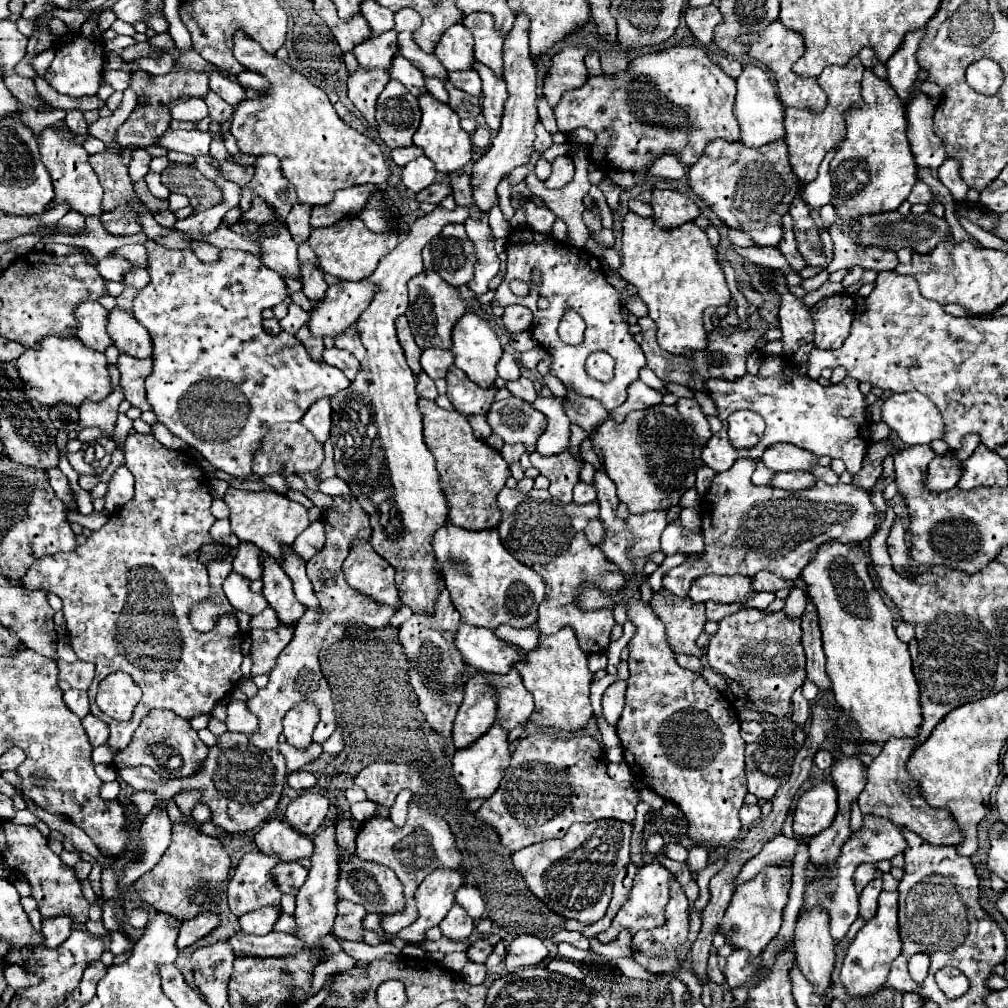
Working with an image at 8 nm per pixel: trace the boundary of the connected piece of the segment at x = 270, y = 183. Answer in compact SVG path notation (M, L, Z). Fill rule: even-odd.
M276 155L258 157L256 173L248 183L248 187L242 189L242 199L240 199L242 213L250 209L254 197L260 197L262 201L266 201L266 205L274 211L278 219L286 219L290 209L298 203L296 189L282 175L280 161Z

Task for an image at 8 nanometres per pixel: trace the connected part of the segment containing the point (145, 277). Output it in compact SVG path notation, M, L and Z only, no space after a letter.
M134 269L132 273L128 273L124 277L124 283L128 287L134 287L134 289L144 289L150 283L150 275L144 269Z

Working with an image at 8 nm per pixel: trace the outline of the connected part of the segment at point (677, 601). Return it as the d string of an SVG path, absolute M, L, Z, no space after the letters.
M662 589L652 597L650 605L656 611L656 617L662 619L666 627L666 639L672 651L676 655L686 653L702 657L702 649L696 645L696 639L704 631L706 623L704 603L694 603L688 597L680 599L678 595Z

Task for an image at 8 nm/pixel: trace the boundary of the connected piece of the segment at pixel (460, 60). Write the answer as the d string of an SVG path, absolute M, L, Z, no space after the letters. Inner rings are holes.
M462 23L452 25L442 35L434 53L448 71L474 69L474 39Z

